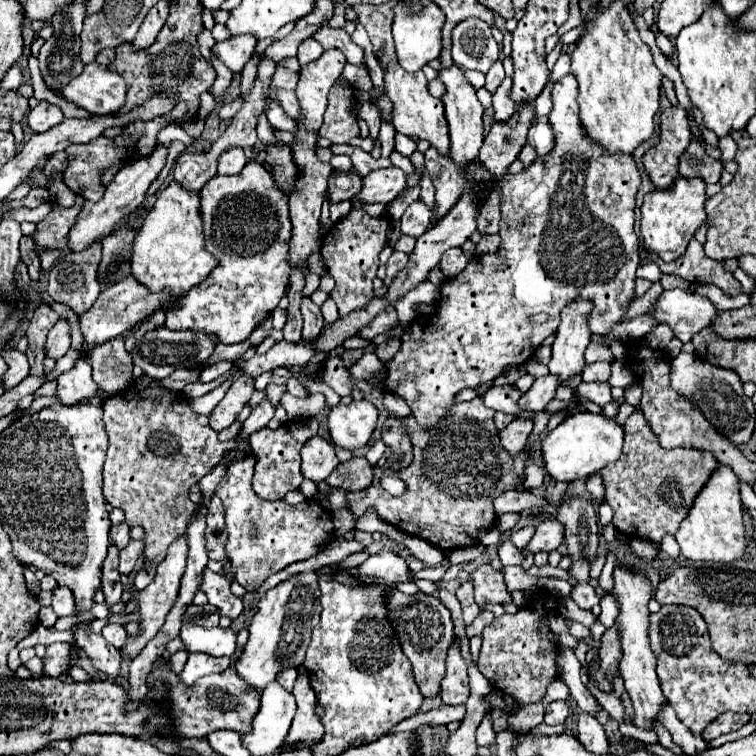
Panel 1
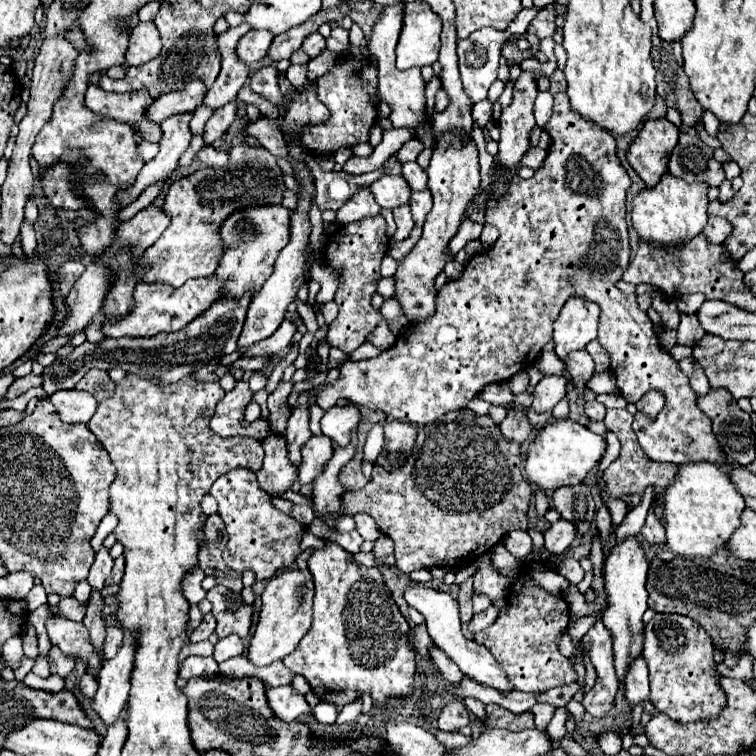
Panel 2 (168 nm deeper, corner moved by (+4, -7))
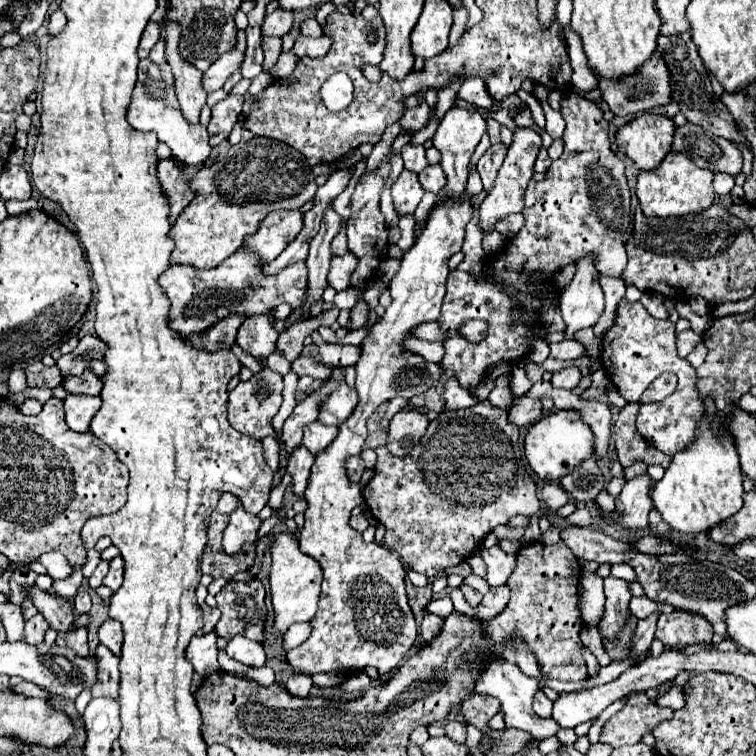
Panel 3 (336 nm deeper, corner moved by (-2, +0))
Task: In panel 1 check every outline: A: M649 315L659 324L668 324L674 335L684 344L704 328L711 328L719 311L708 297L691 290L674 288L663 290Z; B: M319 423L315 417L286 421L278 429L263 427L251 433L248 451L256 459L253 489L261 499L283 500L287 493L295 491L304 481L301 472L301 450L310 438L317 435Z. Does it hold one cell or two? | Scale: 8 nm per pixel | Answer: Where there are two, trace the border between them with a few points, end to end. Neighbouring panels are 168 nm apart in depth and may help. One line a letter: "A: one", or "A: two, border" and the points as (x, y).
A: one
B: one

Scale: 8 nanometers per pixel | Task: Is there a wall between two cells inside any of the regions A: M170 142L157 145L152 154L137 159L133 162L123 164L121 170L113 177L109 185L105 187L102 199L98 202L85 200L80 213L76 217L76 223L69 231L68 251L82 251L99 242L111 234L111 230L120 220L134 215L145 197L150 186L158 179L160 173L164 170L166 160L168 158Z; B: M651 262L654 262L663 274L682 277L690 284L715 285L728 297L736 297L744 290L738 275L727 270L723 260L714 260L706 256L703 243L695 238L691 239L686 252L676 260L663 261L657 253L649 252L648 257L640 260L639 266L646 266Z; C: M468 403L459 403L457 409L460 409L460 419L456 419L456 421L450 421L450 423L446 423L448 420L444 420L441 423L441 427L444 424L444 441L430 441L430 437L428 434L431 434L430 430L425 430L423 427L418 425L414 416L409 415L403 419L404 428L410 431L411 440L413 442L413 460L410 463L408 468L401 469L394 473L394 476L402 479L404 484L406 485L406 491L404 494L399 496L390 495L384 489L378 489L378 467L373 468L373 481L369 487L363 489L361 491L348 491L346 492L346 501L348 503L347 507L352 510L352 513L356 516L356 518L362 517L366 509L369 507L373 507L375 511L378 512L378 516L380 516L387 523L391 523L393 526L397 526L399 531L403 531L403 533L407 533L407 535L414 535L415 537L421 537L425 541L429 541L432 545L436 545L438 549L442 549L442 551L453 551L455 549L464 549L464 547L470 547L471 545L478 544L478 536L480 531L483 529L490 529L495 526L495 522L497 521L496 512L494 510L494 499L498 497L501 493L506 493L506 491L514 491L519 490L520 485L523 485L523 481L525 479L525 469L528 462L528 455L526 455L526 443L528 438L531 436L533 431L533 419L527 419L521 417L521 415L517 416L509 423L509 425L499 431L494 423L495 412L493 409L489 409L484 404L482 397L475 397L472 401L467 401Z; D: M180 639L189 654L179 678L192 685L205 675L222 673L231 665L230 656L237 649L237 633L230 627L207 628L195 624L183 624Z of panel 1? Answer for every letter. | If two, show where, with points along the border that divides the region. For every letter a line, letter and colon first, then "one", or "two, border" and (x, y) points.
A: one
B: one
C: two, border (499, 431), (498, 435), (501, 444), (511, 454), (515, 454), (522, 448), (525, 448)
D: two, border (189, 654), (191, 652), (205, 652), (213, 656), (227, 655), (229, 657)

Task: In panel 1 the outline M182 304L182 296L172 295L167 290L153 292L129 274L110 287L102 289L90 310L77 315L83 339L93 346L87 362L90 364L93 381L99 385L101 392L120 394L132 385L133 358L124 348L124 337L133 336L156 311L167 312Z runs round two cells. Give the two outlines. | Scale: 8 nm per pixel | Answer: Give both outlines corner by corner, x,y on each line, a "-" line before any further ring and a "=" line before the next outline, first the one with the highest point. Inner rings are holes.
129,274
128,277
116,281
110,287
102,289
90,310
77,316
83,339
90,345
96,346
111,339
117,339
119,336
123,337
125,331
145,322
156,311
167,312
179,308
182,304
182,296
172,295
167,290
153,292
=
136,324
135,328
125,331
123,337
92,347
87,362
90,364
93,381
99,385
101,392
120,394
132,385
133,358
124,348
124,337
133,336
142,324

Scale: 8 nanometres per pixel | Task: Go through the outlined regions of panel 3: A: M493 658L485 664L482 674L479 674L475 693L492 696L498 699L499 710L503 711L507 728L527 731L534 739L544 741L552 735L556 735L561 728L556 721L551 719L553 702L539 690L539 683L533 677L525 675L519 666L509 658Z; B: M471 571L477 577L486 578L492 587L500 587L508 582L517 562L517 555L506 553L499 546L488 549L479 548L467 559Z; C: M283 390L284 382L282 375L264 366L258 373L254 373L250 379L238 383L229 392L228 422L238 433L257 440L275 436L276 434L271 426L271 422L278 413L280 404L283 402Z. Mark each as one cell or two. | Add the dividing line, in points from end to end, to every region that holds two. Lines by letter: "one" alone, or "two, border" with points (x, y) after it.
A: two, border (538, 689), (534, 693), (531, 708), (539, 716), (550, 718)
B: two, border (481, 548), (480, 554), (486, 566), (486, 577)
C: one

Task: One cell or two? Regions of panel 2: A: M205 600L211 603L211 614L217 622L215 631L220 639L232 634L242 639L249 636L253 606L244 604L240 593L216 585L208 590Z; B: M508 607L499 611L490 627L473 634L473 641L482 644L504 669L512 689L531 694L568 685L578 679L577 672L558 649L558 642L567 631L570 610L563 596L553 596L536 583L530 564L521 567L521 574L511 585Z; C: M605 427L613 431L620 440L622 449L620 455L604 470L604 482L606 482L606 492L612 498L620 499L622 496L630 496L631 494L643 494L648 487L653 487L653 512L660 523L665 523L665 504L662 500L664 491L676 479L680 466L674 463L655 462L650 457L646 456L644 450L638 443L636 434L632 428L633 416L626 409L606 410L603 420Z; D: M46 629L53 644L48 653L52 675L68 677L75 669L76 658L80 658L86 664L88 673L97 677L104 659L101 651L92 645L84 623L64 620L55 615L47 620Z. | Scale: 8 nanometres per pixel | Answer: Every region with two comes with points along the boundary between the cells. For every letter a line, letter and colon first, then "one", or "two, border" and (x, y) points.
A: one
B: one
C: one
D: two, border (53, 645), (56, 645), (66, 654), (76, 657)

